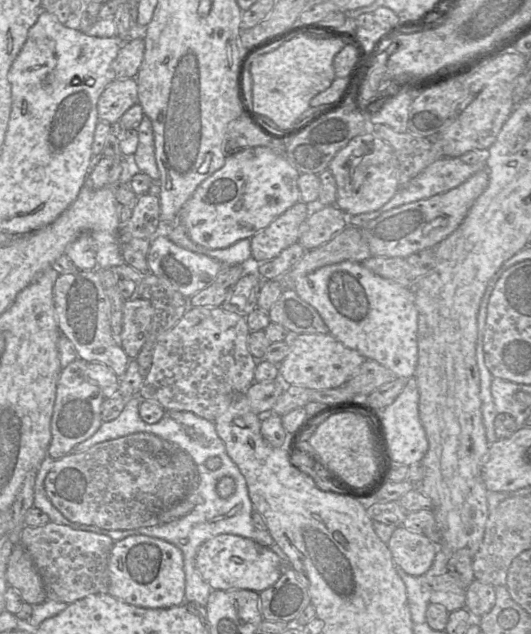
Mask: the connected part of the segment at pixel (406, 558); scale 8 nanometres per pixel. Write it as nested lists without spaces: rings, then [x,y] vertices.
[[[403,526],[395,528],[387,546],[393,561],[411,576],[425,574],[433,564],[437,545]]]

